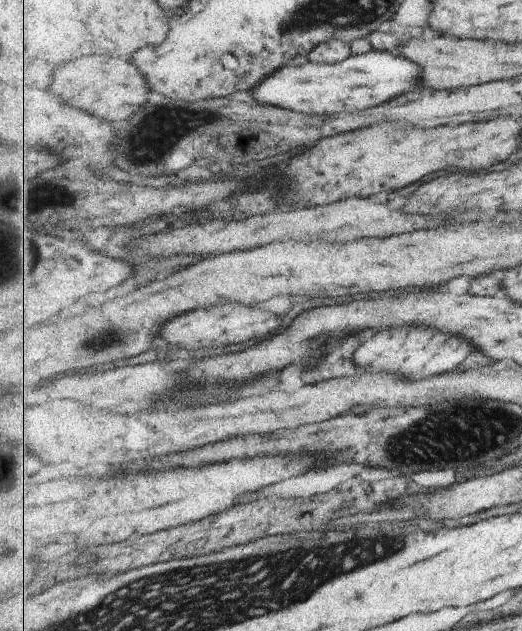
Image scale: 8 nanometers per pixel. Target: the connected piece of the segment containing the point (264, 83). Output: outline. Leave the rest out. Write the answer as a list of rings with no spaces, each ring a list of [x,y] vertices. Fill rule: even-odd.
[[[369,51],[357,54],[341,63],[317,63],[308,60],[301,66],[282,67],[251,88],[252,98],[259,105],[290,109],[311,115],[365,111],[372,107],[399,99],[401,95],[421,90],[424,86],[424,69],[394,52]]]

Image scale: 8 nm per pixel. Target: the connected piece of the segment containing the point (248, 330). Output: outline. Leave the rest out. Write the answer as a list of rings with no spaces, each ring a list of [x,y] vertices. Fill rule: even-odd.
[[[229,302],[229,304],[218,305],[187,311],[185,314],[177,316],[171,320],[161,331],[159,338],[175,348],[185,348],[199,350],[199,348],[217,348],[225,344],[239,344],[239,342],[249,342],[259,336],[273,334],[277,328],[281,328],[281,316],[269,312],[269,310],[257,310],[253,306],[245,306]],[[273,330],[273,332],[271,332]]]

